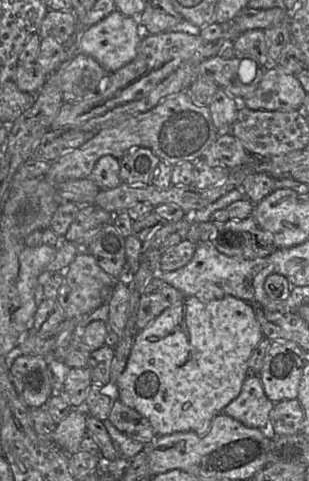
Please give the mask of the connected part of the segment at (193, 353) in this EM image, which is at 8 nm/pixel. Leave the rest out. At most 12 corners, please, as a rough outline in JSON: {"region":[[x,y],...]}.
{"region":[[187,297],[137,333],[118,399],[205,435],[264,337],[249,303]]}

